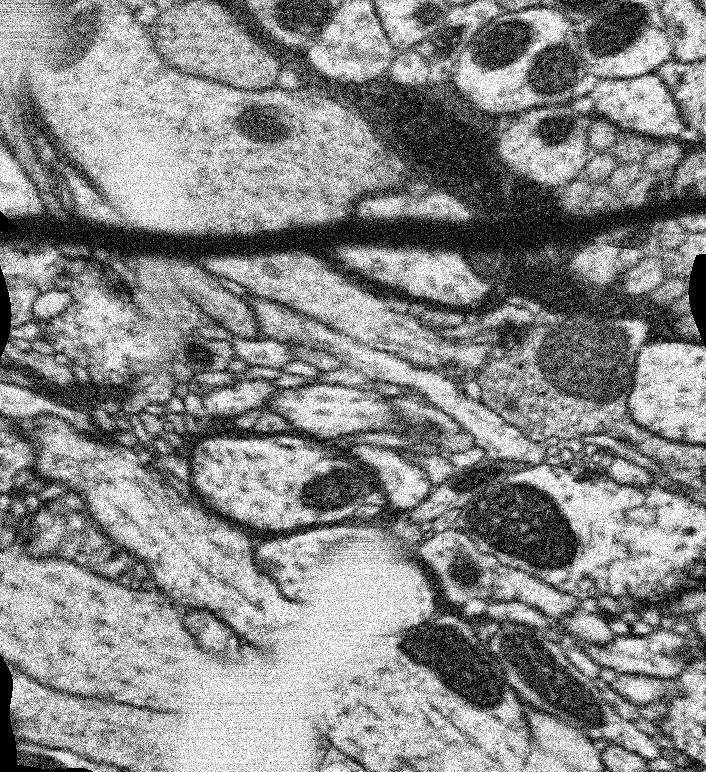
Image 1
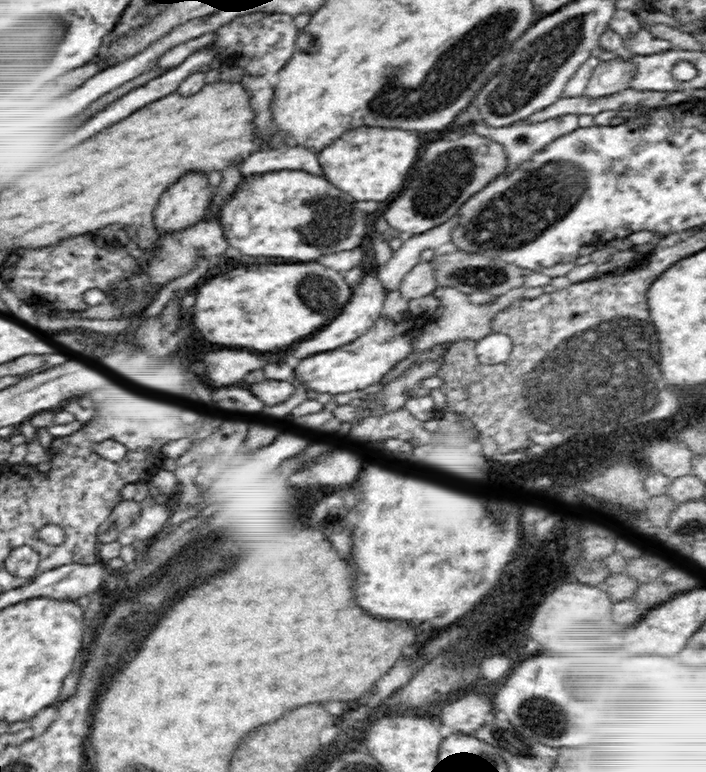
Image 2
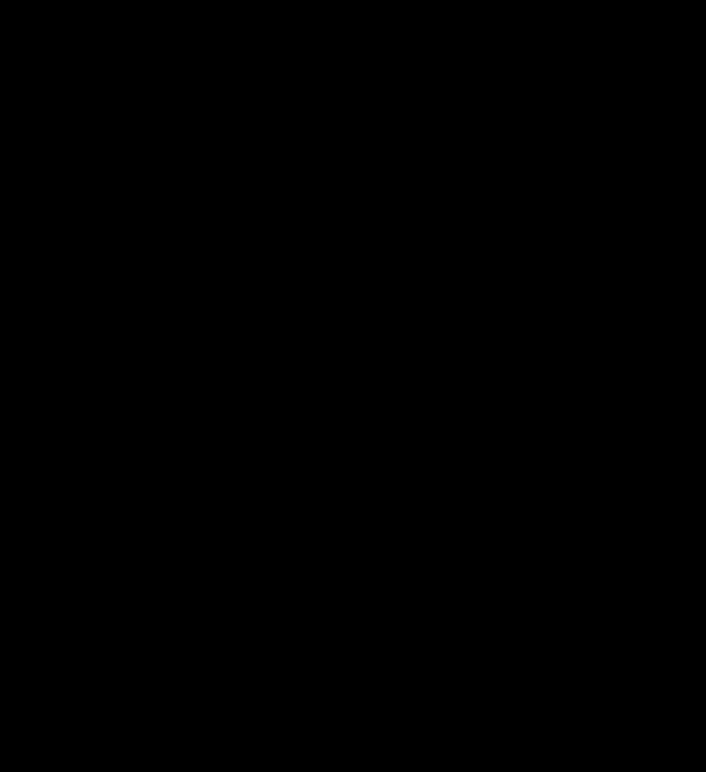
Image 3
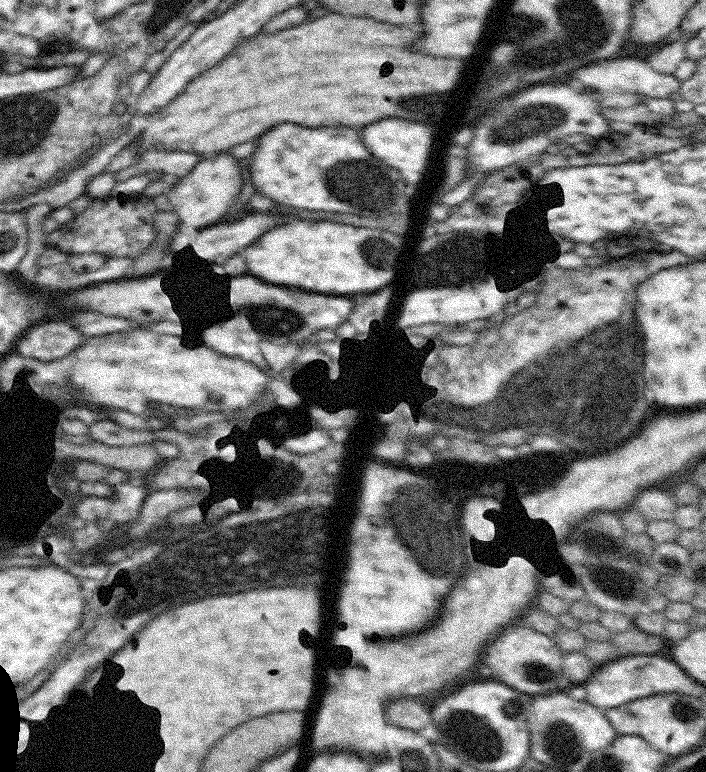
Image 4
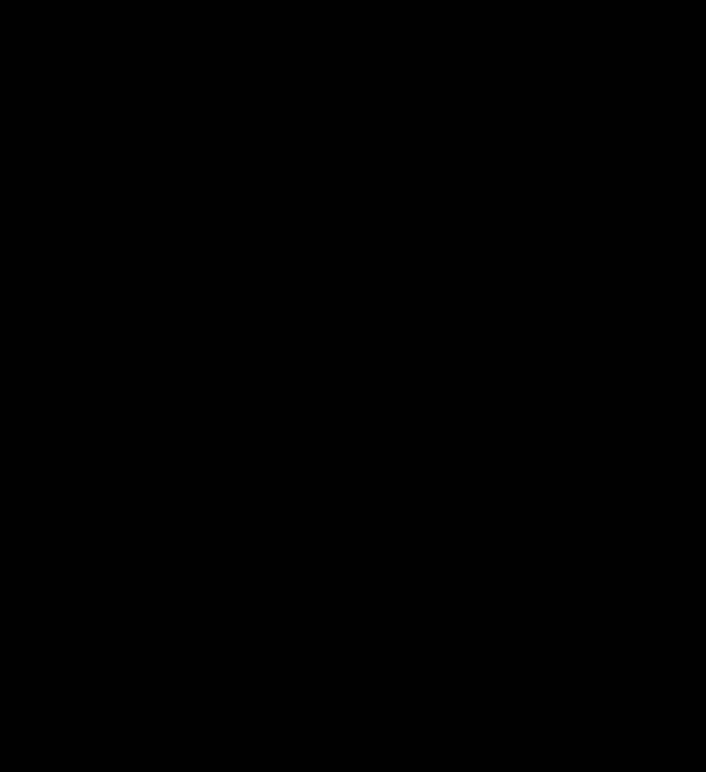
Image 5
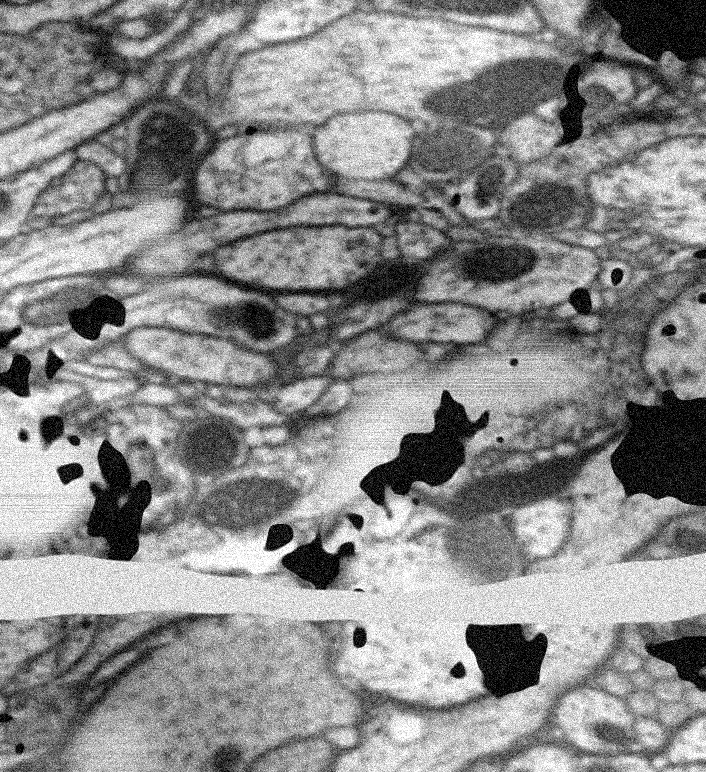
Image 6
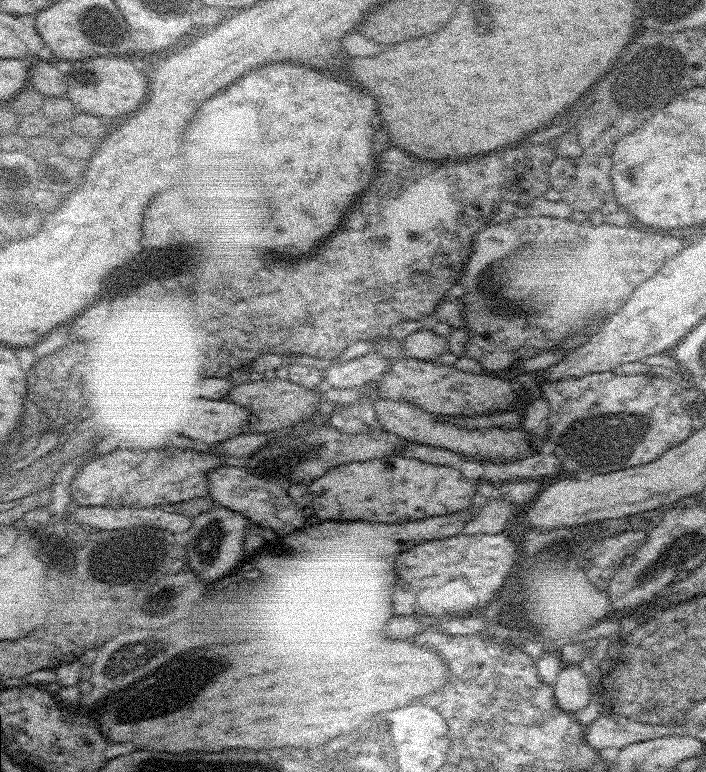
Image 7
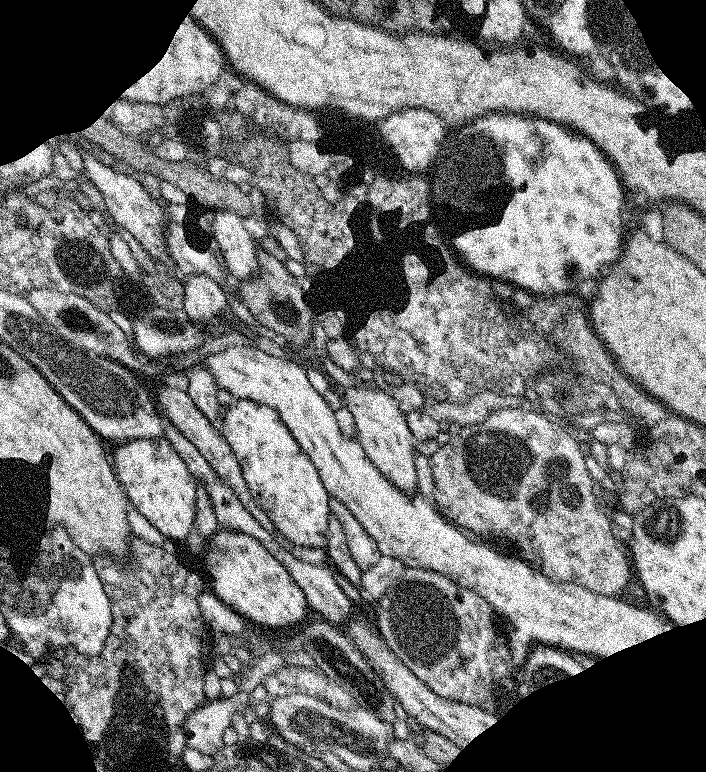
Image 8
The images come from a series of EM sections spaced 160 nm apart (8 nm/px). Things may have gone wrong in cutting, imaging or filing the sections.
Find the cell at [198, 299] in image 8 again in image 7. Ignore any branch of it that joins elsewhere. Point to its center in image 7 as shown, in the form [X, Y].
[259, 501]

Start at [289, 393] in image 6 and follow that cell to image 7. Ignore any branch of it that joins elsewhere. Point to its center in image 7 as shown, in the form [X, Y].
[368, 367]

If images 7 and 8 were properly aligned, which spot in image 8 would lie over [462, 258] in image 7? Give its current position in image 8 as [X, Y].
[518, 419]

